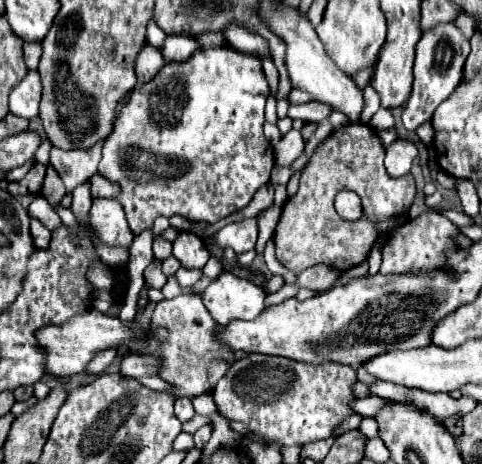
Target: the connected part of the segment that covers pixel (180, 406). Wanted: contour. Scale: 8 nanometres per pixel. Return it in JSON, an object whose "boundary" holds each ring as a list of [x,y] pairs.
{"boundary":[[[176,400],[174,410],[176,410],[176,418],[180,422],[186,422],[186,420],[190,420],[190,416],[194,416],[194,408],[192,408],[190,400]]]}

